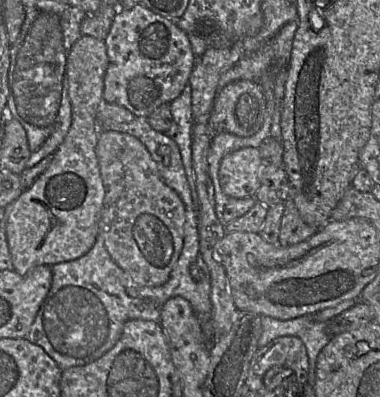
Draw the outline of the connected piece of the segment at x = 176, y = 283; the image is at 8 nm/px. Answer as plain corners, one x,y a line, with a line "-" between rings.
178,145
166,146
169,146
170,154
161,155
158,149
153,160
162,180
177,193
185,207
180,257
166,283
157,287
141,286
112,260
102,236
98,234
95,244
85,255
51,266
50,290
25,339
42,347
62,371
102,357
118,342
123,326
129,320
140,319
160,324
164,304
175,296
186,299
198,317
211,317
210,272
202,281
195,281
191,276
191,265
199,254
198,216
193,208
191,189

